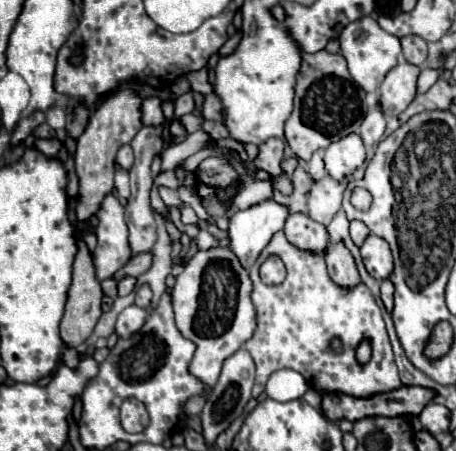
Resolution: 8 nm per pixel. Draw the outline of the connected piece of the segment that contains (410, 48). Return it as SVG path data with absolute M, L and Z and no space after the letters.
M407 35L407 37L401 39L401 47L403 47L403 57L409 63L413 63L417 67L425 65L425 59L427 59L427 43L421 37Z

